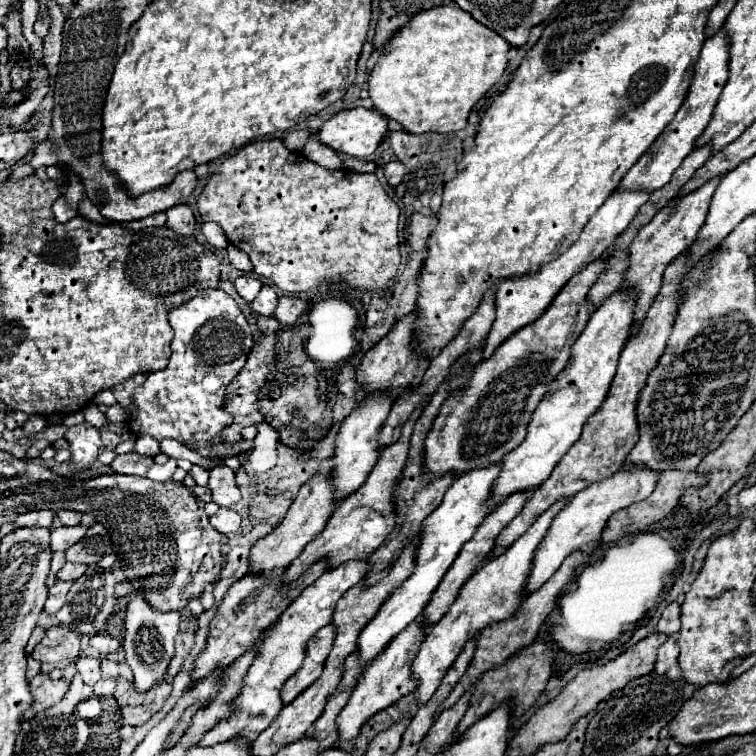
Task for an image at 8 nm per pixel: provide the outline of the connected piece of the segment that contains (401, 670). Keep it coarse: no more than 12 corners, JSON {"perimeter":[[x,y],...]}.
{"perimeter":[[424,622],[408,624],[358,678],[336,720],[354,740],[374,714],[416,690]]}

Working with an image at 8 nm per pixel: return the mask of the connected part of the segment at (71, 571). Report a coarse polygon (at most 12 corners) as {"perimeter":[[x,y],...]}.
{"perimeter":[[66,562],[58,570],[60,580],[76,580],[88,566]]}

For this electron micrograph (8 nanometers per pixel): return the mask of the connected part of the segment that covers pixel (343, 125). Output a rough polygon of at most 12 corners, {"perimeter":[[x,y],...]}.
{"perimeter":[[354,108],[332,116],[316,136],[340,154],[364,158],[388,120]]}

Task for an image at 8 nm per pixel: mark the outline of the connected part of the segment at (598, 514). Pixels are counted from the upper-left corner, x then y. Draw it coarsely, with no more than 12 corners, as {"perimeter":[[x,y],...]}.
{"perimeter":[[618,470],[578,492],[534,552],[524,596],[574,552],[592,554],[608,518],[648,498],[660,472]]}

